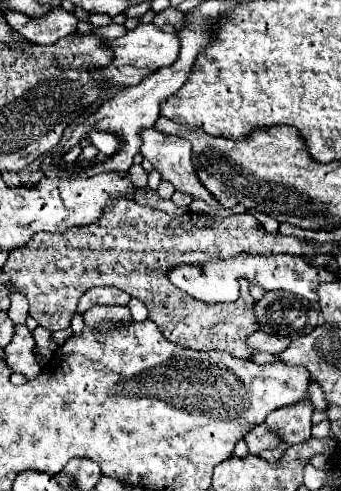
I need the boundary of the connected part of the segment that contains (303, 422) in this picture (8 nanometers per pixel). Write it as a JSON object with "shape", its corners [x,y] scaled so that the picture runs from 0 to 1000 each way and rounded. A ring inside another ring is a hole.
{"shape":[[[900,796],[900,809],[889,817],[871,817],[859,825],[842,825],[830,833],[806,833],[801,841],[783,845],[777,866],[818,882],[830,894],[824,914],[801,914],[783,923],[765,923],[783,939],[818,939],[830,919],[865,902],[889,902],[912,890],[912,845],[918,845],[918,821],[912,821],[912,800]]]}

